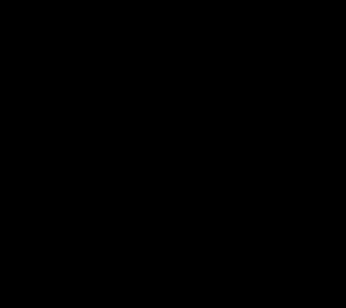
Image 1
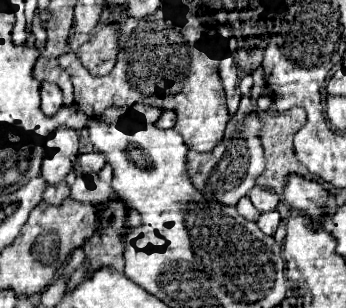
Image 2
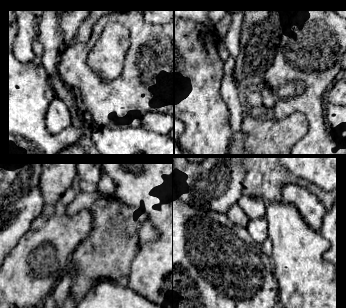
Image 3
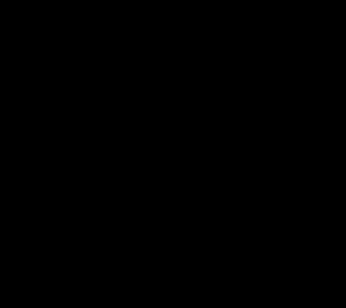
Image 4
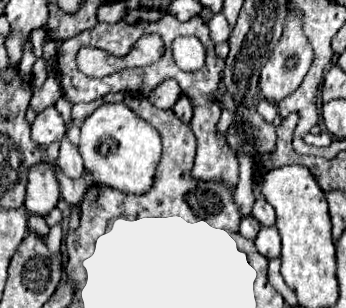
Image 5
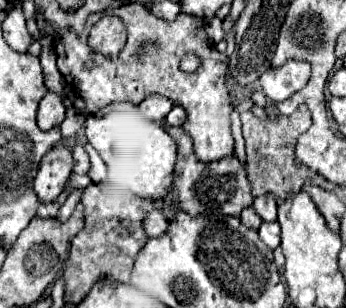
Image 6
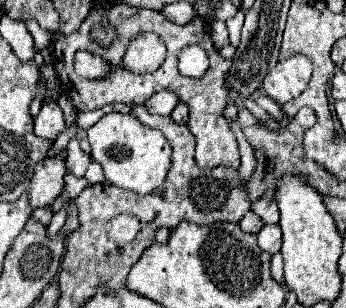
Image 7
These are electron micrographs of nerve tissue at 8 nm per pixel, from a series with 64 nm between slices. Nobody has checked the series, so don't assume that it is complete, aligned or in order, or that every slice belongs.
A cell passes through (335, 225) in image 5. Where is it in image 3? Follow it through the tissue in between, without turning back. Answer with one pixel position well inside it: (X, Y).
(310, 209)

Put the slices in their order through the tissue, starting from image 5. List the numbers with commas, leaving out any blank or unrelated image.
5, 7, 6, 3, 2

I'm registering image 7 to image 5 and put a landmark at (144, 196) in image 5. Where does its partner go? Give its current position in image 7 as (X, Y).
(148, 191)

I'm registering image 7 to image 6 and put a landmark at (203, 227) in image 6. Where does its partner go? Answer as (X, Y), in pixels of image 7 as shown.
(201, 227)

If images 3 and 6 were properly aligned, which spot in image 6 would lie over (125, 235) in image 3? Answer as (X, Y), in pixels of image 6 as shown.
(122, 226)

